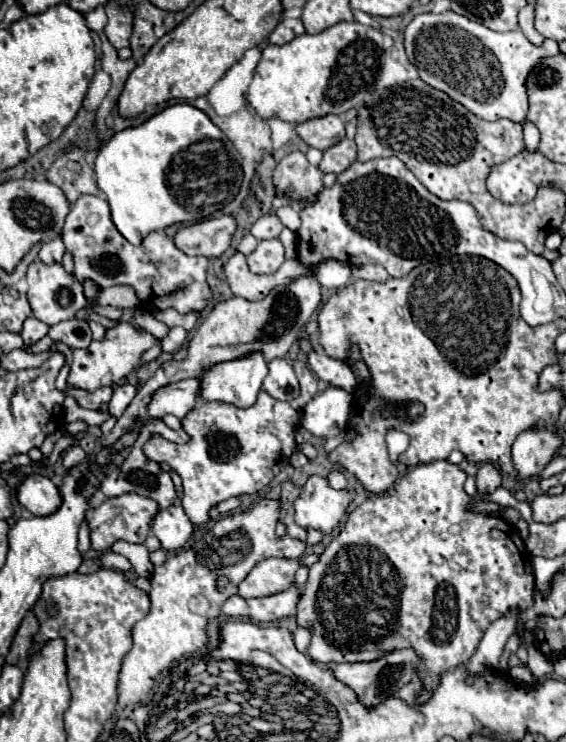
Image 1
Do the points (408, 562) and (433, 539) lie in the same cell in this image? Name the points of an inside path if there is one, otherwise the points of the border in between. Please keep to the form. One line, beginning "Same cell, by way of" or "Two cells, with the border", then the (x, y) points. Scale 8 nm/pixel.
Same cell, by way of (410, 554)

